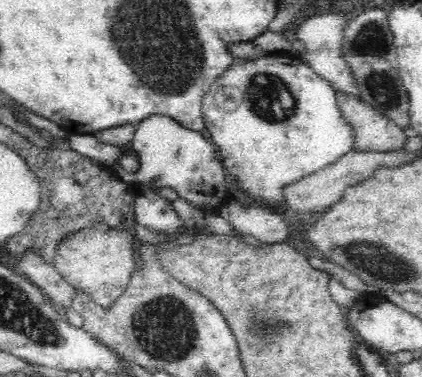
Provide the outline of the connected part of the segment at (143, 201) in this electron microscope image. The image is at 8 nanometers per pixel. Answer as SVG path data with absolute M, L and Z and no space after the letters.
M157 189L137 195L133 203L136 220L155 232L171 234L183 226L171 202L161 197Z

